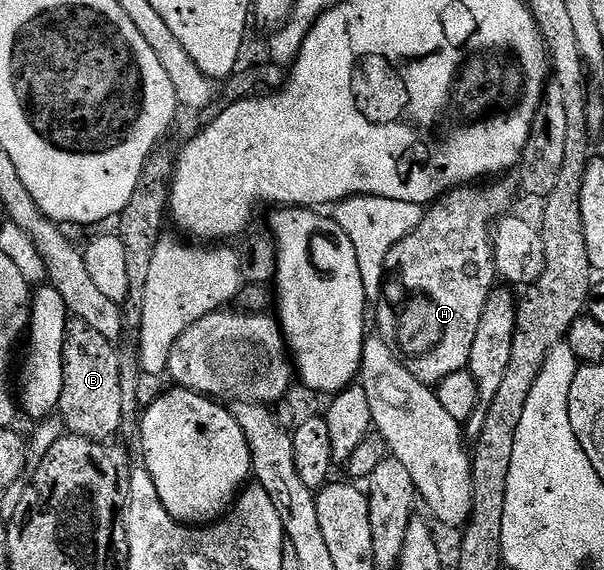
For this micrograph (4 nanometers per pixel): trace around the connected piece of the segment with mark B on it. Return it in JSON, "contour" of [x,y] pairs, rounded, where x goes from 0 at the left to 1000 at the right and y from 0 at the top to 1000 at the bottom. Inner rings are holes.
{"contour":[[[116,560],[104,600],[104,691],[98,737],[119,763],[180,775],[200,756],[202,686],[197,670],[195,612],[144,565]],[[114,749],[114,751],[113,751]]]}

